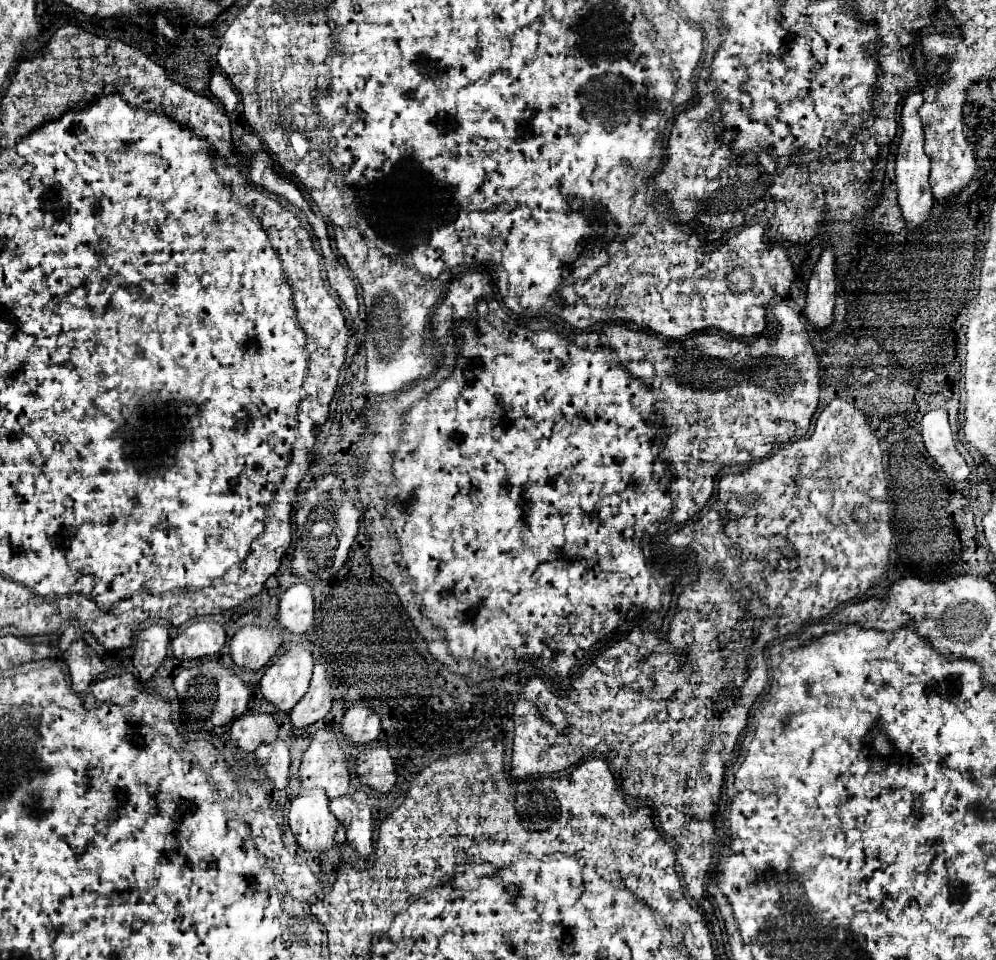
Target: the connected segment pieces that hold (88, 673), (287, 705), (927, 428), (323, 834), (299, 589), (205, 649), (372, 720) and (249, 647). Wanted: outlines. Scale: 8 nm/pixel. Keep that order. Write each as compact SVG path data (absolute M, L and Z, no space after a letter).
M69 626L59 638L59 650L69 666L71 686L75 692L87 690L89 684L107 670L103 660L97 658L97 654L77 636L77 630L73 626Z
M293 644L291 650L287 654L283 654L281 658L277 658L263 674L261 678L261 694L267 702L275 704L279 712L289 714L289 710L299 702L299 698L303 698L303 694L309 688L309 680L311 680L311 672L313 672L313 656L311 652L303 646L303 644Z
M943 408L927 412L921 420L921 432L929 456L943 468L943 472L951 480L963 482L969 476L969 466L957 452L951 426L947 422L947 412Z
M303 790L293 798L289 826L303 850L325 852L347 842L343 826L329 812L329 800L323 790Z
M307 584L291 586L279 602L279 624L295 636L305 634L313 624L313 596Z
M195 622L185 628L175 640L171 650L177 660L197 660L205 656L217 656L225 646L225 630L219 622Z
M355 702L345 712L341 722L341 732L353 746L373 742L379 736L379 730L381 730L379 716L365 702Z
M245 626L229 642L229 654L237 668L259 670L283 646L275 628Z

